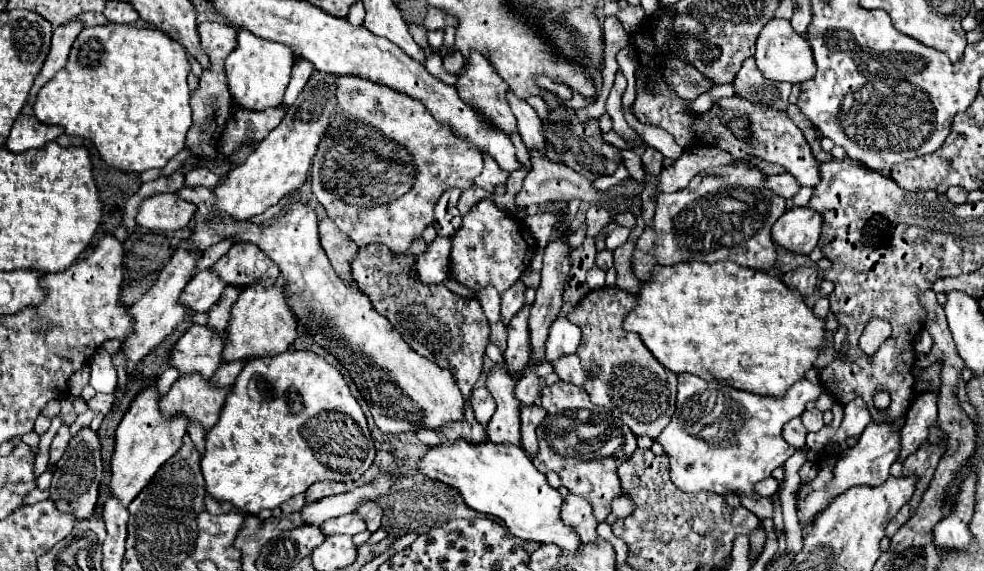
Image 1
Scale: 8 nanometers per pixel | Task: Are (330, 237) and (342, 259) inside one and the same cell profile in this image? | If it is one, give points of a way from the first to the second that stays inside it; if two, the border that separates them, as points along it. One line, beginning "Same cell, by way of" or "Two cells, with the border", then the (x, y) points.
Same cell, by way of (332, 248)

